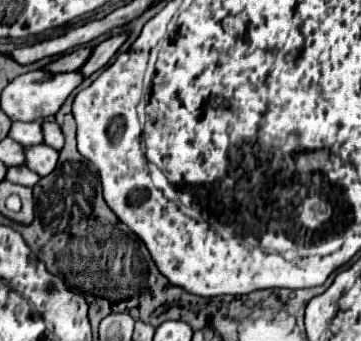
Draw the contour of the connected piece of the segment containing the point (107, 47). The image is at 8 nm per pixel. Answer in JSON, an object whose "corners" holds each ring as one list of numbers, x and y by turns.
{"corners":[[129,31,119,33,119,35,113,35,113,37,107,37,105,41,101,41,101,43,93,49,89,61,87,61,87,63,83,65,83,69,79,69,79,71,81,71,85,77,89,77,91,73,95,73,95,71,99,71,101,67,105,67,107,61,117,53,117,49,127,41,127,37,129,37]]}

